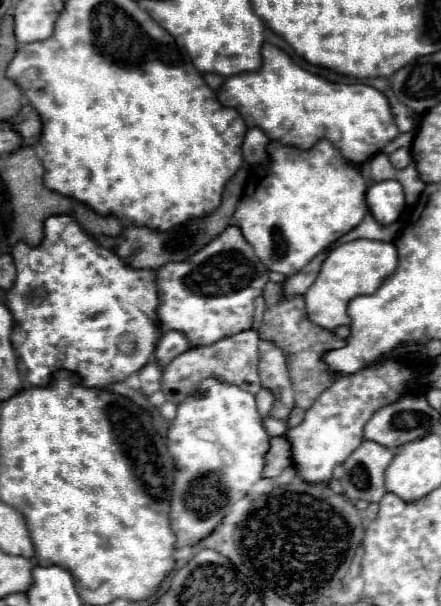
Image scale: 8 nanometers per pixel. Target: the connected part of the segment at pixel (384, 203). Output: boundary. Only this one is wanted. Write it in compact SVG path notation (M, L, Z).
M379 181L367 191L367 205L381 225L391 225L399 219L405 207L405 195L399 181Z

